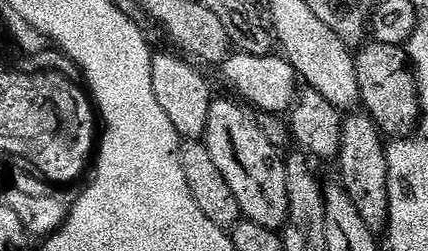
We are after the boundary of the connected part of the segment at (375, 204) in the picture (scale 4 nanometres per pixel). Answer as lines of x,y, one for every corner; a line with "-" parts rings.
351,113
343,120
341,131
341,145
337,166
343,174
341,186
349,193
349,201
357,205
357,213
369,225
369,229
379,233
387,226
389,213
389,189
387,188
387,147
379,126
366,113

